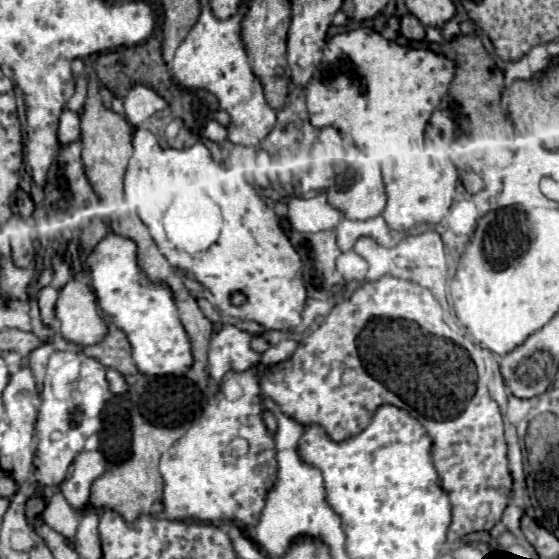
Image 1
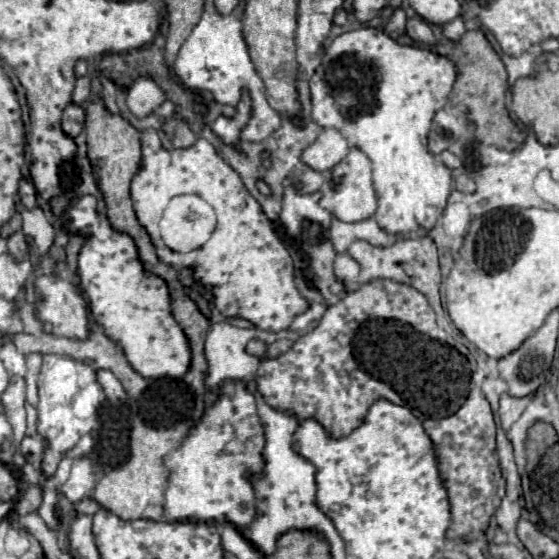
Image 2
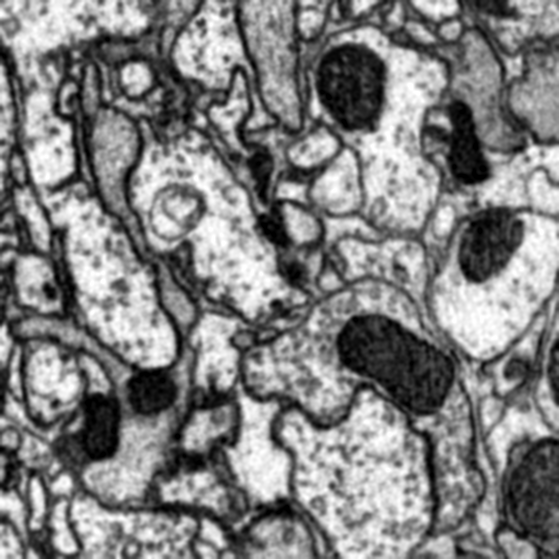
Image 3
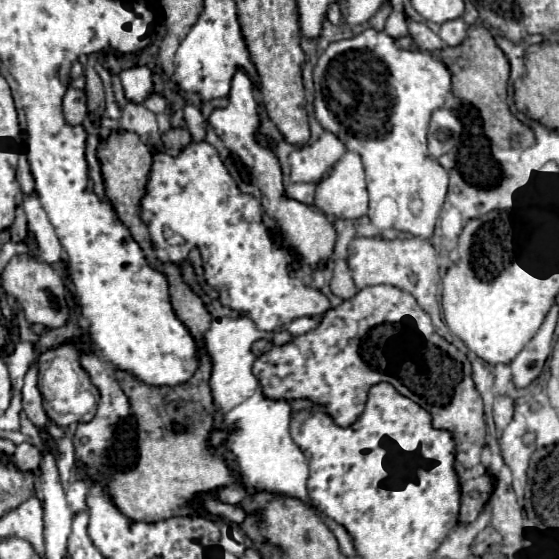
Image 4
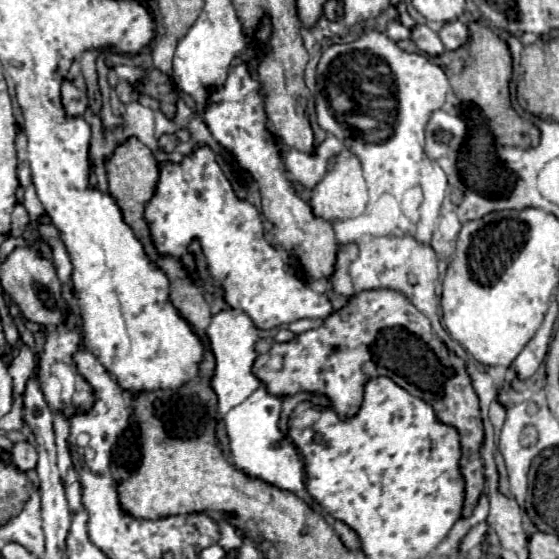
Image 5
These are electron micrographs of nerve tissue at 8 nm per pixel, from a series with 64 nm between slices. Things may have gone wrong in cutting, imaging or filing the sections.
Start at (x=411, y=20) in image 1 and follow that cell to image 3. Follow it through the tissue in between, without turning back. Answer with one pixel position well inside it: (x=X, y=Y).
(x=418, y=30)

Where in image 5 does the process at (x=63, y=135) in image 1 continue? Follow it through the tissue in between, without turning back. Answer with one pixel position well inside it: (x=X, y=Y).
(x=75, y=102)

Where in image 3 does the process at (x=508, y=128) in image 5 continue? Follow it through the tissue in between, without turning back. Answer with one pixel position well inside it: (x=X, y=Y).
(x=476, y=74)

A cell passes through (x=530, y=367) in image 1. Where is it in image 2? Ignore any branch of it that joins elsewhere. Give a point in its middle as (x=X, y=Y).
(x=525, y=370)

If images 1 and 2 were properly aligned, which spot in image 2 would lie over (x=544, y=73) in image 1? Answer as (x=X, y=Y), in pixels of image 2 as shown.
(x=549, y=72)

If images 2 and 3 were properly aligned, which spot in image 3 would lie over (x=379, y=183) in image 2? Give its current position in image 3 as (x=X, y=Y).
(x=371, y=180)

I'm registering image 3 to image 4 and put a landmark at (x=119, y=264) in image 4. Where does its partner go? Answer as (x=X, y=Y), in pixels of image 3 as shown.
(x=108, y=251)

